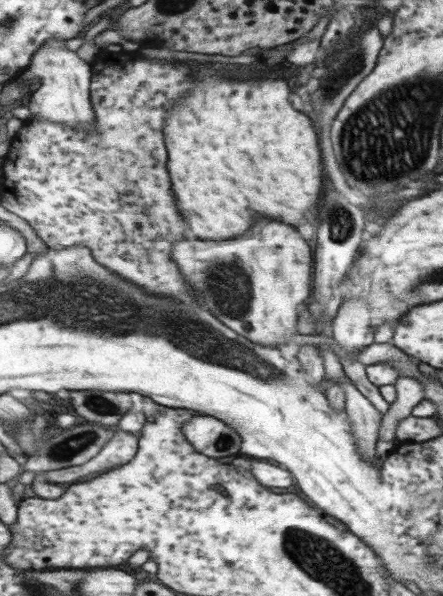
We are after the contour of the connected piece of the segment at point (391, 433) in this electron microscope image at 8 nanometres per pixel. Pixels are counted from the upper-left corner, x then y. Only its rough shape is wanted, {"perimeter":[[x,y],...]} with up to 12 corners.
{"perimeter":[[400,376],[395,401],[381,416],[378,440],[395,438],[398,422],[424,400],[420,380]]}

